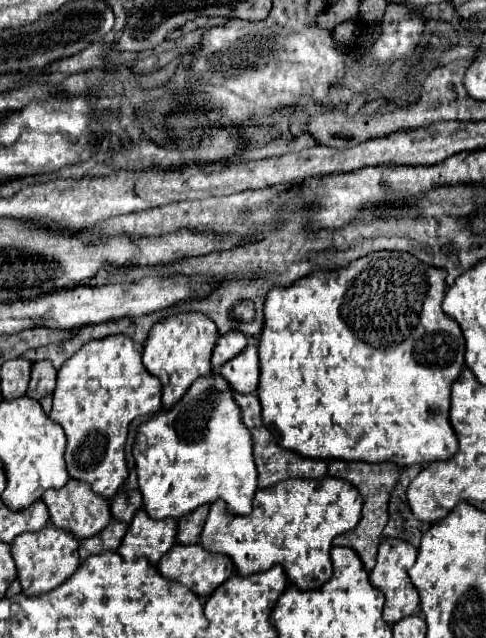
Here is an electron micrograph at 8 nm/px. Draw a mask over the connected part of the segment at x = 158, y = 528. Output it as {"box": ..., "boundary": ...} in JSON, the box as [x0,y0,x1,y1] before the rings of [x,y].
{"box":[117,510,177,566],"boundary":[[[139,510],[129,524],[127,534],[123,536],[123,542],[117,550],[117,554],[123,560],[135,560],[135,558],[147,558],[151,566],[159,562],[167,550],[175,544],[175,530],[177,522],[169,518],[167,522],[151,522],[143,510]]]}

